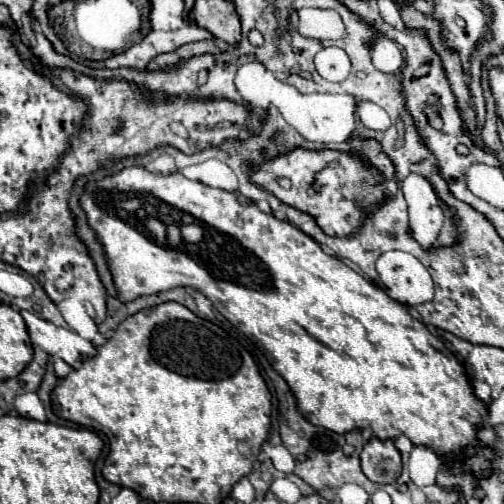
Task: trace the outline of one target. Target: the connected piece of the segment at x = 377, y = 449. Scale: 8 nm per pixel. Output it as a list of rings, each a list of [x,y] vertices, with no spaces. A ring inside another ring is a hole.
[[[372,437],[364,445],[360,461],[364,475],[374,483],[394,483],[402,471],[400,451],[394,447],[392,439]]]

